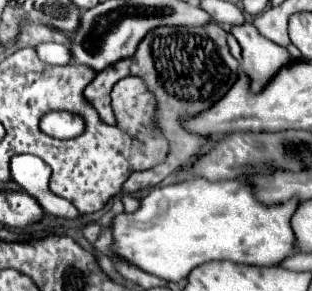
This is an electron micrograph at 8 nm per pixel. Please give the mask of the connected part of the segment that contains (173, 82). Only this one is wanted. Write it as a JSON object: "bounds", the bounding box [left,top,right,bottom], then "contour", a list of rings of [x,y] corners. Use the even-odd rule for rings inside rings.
{"bounds":[85,23,239,193],"contour":[[[207,23],[203,27],[157,27],[141,39],[133,57],[121,59],[115,65],[99,71],[85,89],[85,97],[95,105],[103,121],[107,121],[109,125],[117,125],[111,107],[111,89],[119,79],[125,79],[129,75],[141,77],[147,89],[155,95],[157,99],[155,119],[159,123],[159,131],[169,141],[169,153],[163,163],[147,171],[137,171],[123,183],[125,193],[137,193],[159,185],[167,175],[177,171],[181,165],[185,165],[191,157],[195,157],[201,151],[205,139],[199,139],[197,135],[183,131],[183,127],[179,125],[179,117],[195,115],[197,111],[203,111],[211,107],[211,103],[219,101],[223,93],[227,93],[229,87],[235,83],[239,75],[239,63],[229,53],[225,29],[217,23]],[[183,97],[203,97],[203,101]]]}

